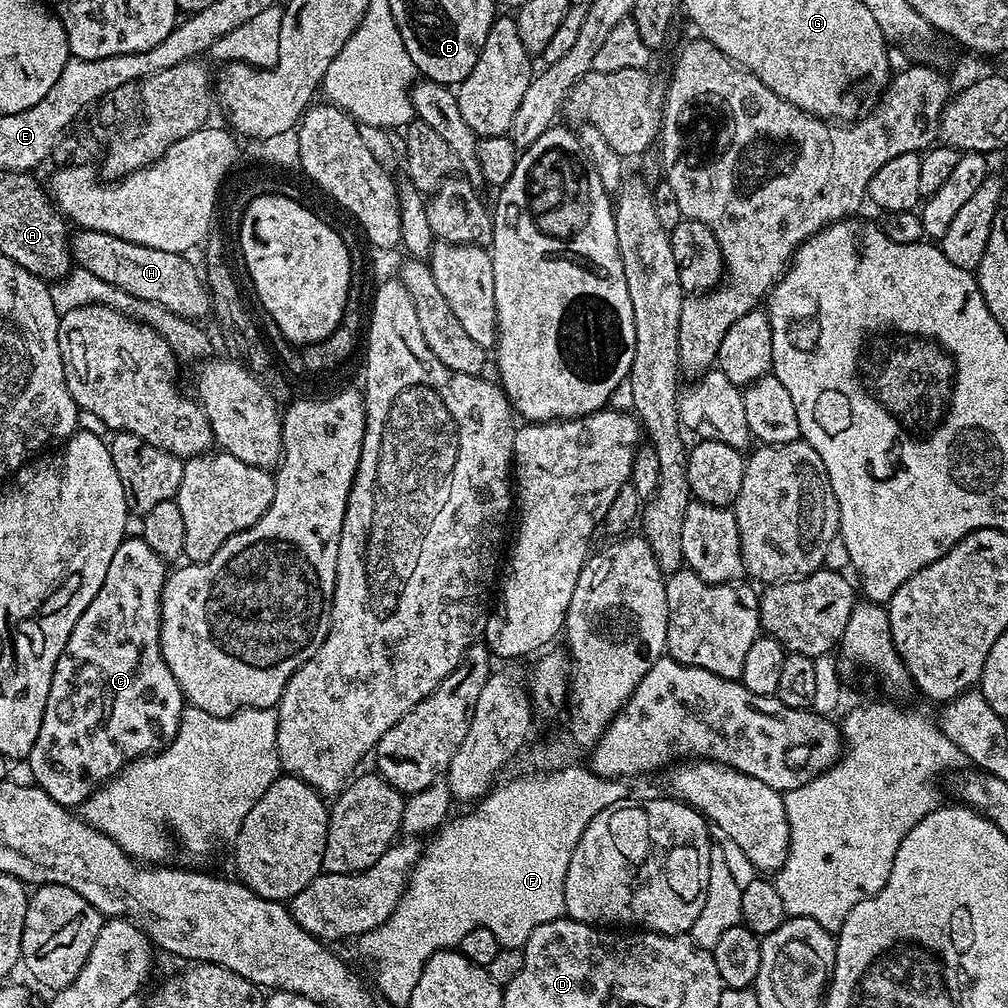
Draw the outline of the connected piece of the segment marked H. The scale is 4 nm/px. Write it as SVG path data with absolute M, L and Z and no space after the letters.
M76 230L70 236L70 251L75 267L90 270L102 282L126 290L135 298L158 302L166 310L182 318L204 322L213 315L212 295L205 283L201 269L188 261L187 255L170 250L154 250L134 242L126 242L112 234L98 230Z

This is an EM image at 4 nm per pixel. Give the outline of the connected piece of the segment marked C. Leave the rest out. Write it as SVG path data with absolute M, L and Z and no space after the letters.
M125 538L114 550L114 562L110 562L110 570L106 570L106 582L102 582L102 590L94 594L94 602L86 606L82 618L70 630L70 638L64 647L64 653L58 658L54 666L54 678L50 682L50 698L48 708L44 711L44 721L42 730L38 730L38 742L34 742L34 750L30 750L26 767L32 771L31 779L37 788L50 794L54 802L64 805L65 808L72 810L77 806L83 805L84 801L100 787L106 780L117 776L124 769L124 765L130 760L136 760L139 756L149 755L169 744L174 738L174 734L180 725L180 719L186 707L184 691L178 686L170 666L162 658L162 646L160 645L160 595L164 589L164 578L166 575L166 562L142 538Z

